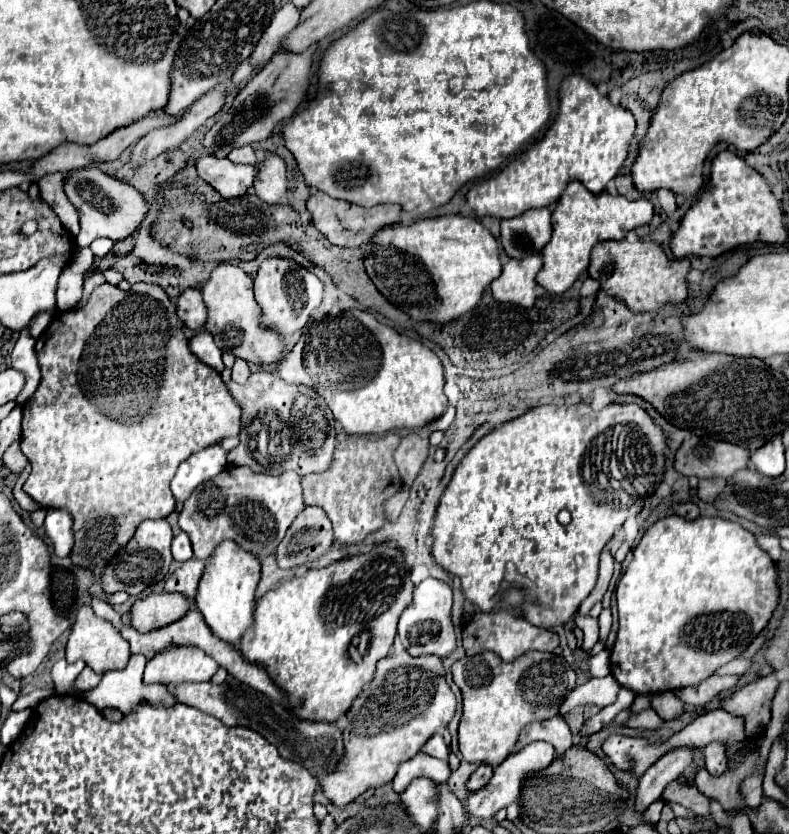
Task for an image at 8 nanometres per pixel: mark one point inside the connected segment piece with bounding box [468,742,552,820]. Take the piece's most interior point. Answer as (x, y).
(504, 788)

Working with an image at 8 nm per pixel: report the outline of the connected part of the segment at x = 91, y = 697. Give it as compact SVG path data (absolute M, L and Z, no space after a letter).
M130 656L130 662L120 672L106 672L102 682L84 694L84 700L98 710L116 708L122 714L130 714L144 700L142 672L146 666L144 656Z

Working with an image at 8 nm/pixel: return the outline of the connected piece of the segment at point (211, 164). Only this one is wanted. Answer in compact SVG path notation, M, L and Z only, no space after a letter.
M204 156L196 162L198 176L214 186L224 198L244 196L252 188L254 178L258 176L258 166L252 164L234 164L228 158Z

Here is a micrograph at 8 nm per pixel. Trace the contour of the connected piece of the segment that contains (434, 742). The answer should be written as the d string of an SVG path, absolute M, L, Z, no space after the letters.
M434 734L434 736L426 742L426 746L422 748L422 752L430 754L430 756L434 756L434 758L440 758L440 760L448 760L448 756L450 756L450 746L448 746L446 740L442 738L442 734Z

